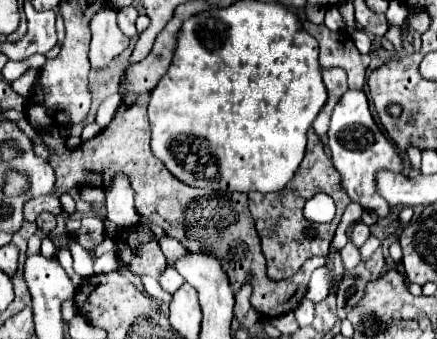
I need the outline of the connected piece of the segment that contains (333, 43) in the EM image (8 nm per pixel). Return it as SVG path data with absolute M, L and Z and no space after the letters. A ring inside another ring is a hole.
M304 21L304 29L320 43L320 67L340 67L348 73L350 89L364 89L370 55L362 55L346 31L330 31L326 25Z

